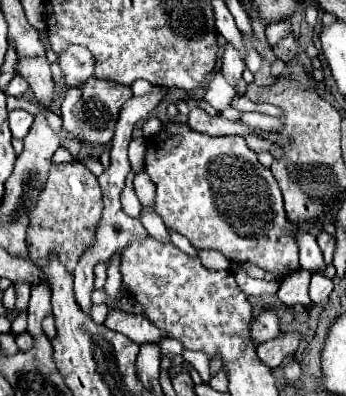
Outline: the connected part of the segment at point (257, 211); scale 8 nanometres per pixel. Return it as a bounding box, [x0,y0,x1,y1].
[144,123,300,281]

